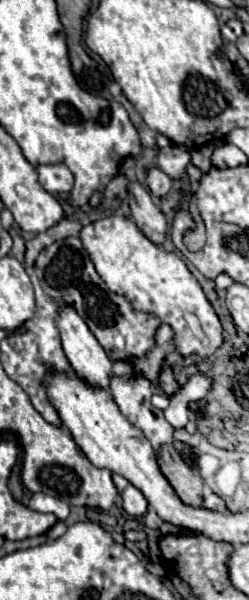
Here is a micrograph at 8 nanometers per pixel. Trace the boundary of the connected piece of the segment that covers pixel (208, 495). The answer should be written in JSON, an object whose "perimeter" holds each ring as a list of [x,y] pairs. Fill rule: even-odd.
{"perimeter":[[[205,489],[203,507],[207,507],[207,509],[217,509],[217,511],[225,511],[225,509],[227,509],[225,501],[223,501],[217,493],[213,493],[213,491],[209,491],[209,489]]]}

